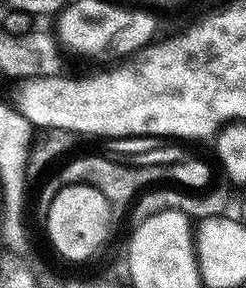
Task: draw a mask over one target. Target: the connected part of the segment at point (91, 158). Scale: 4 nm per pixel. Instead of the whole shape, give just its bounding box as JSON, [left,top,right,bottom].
[61,153,214,211]

